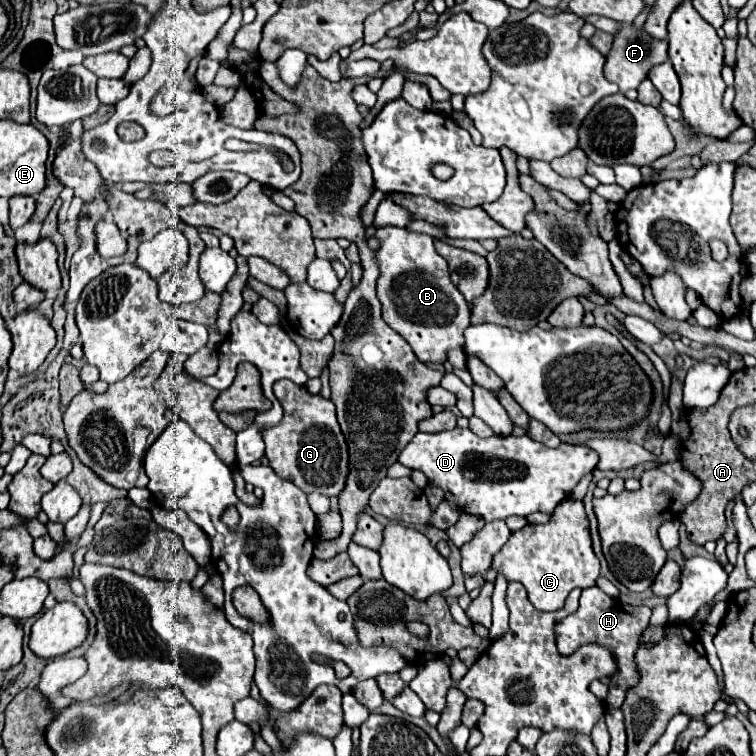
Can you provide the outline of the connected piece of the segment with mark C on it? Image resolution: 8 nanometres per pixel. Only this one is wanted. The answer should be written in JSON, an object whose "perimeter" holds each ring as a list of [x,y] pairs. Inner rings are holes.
{"perimeter":[[[566,498],[558,504],[546,524],[526,524],[510,534],[502,550],[492,558],[490,570],[506,576],[508,582],[524,584],[530,602],[538,610],[558,610],[570,590],[592,588],[600,578],[600,560],[592,550],[590,522],[582,500]]]}

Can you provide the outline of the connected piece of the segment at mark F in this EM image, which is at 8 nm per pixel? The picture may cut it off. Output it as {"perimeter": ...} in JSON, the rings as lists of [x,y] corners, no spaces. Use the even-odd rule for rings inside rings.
{"perimeter":[[[624,24],[624,28],[614,36],[614,44],[610,54],[606,56],[604,64],[604,76],[606,80],[620,86],[620,92],[624,94],[630,88],[638,88],[640,82],[648,76],[648,70],[654,64],[660,64],[668,58],[668,44],[664,40],[652,40],[644,30],[634,30],[632,24]]]}

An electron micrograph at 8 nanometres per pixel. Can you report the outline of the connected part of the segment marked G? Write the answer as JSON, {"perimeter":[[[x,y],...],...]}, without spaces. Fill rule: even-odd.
{"perimeter":[[[278,380],[274,394],[284,408],[280,424],[264,430],[266,458],[270,466],[286,480],[292,480],[302,492],[340,496],[348,478],[348,444],[336,420],[334,404],[320,394],[310,394],[292,380]]]}

